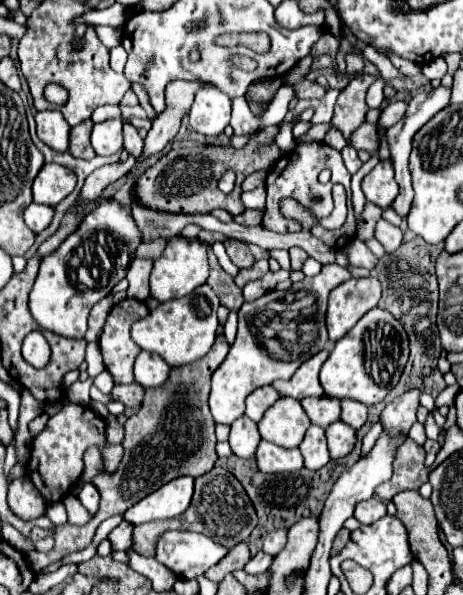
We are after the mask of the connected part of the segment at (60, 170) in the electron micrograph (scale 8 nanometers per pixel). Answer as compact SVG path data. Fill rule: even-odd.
M46 163L34 179L32 193L36 203L56 207L64 197L68 197L74 191L74 187L76 187L74 171L58 163Z

